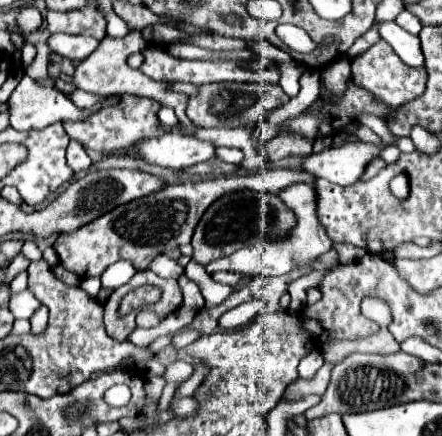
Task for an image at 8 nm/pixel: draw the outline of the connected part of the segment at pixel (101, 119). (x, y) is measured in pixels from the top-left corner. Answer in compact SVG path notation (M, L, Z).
M123 95L119 105L103 107L101 111L93 113L89 119L85 119L81 123L79 121L63 121L63 129L67 131L67 135L71 139L77 139L83 147L97 149L107 155L107 153L115 153L115 151L125 151L139 139L163 135L163 131L157 127L159 125L159 119L157 119L159 109L161 109L161 105L153 99Z

